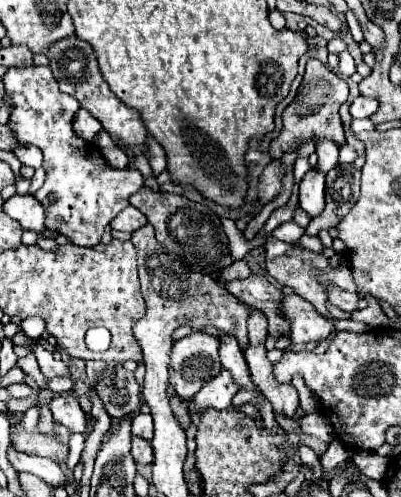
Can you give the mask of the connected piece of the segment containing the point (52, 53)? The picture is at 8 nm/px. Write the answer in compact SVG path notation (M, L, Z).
M69 35L69 37L61 39L59 43L53 43L53 47L49 47L49 51L47 51L47 57L51 61L49 67L51 67L53 75L55 75L55 79L59 81L61 91L71 95L71 97L75 97L81 103L81 107L91 111L111 135L117 135L127 147L131 147L135 157L137 157L135 163L131 163L131 167L139 169L143 177L149 177L151 167L145 161L145 155L141 151L141 147L145 143L147 129L145 129L139 113L135 109L127 107L121 99L117 99L115 93L109 89L109 85L103 81L103 75L101 75L99 65L97 65L97 57L95 57L93 49L89 47L89 43L77 39L75 35Z

